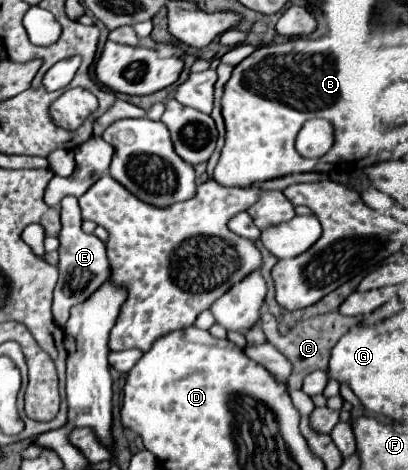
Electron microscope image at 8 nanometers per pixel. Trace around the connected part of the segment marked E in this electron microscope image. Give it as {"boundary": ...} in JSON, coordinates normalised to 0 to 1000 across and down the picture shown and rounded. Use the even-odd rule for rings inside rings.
{"boundary":[[[164,417],[150,426],[150,494],[145,494],[145,596],[130,621],[130,677],[154,698],[169,660],[184,647],[213,638],[243,609],[272,587],[267,553],[262,553],[262,523],[233,498],[208,498],[199,489],[199,447],[189,421]]]}

